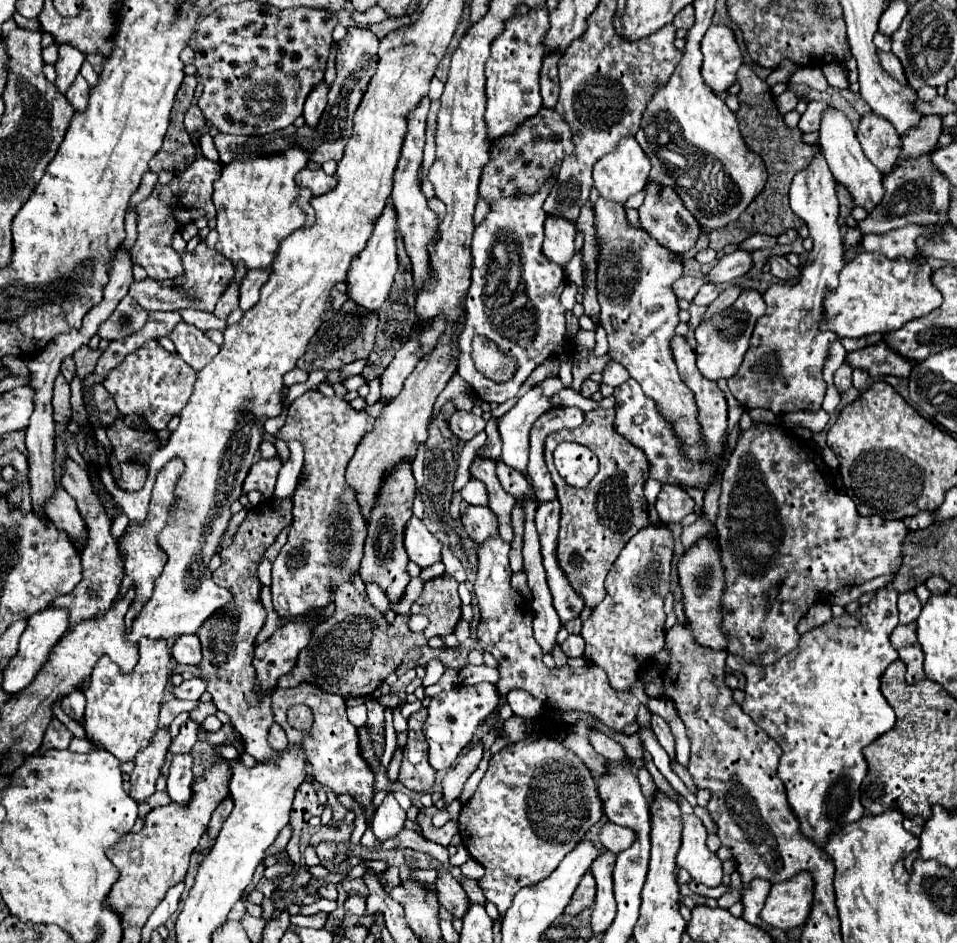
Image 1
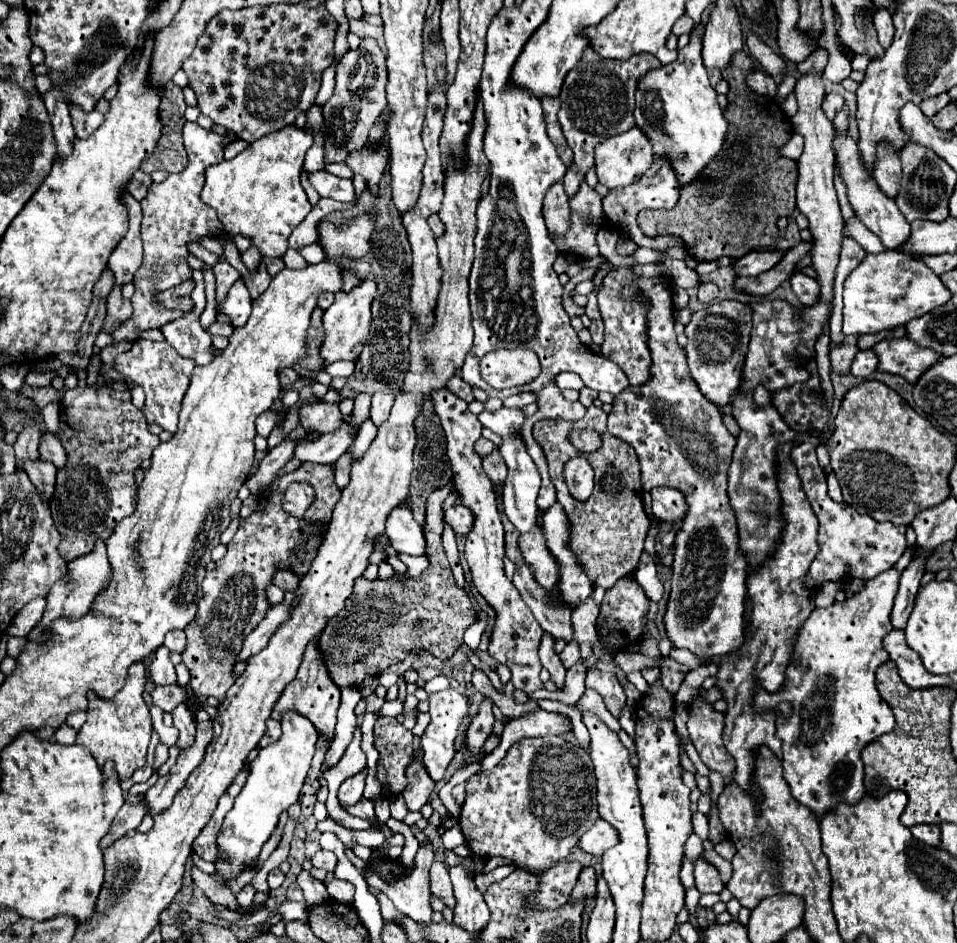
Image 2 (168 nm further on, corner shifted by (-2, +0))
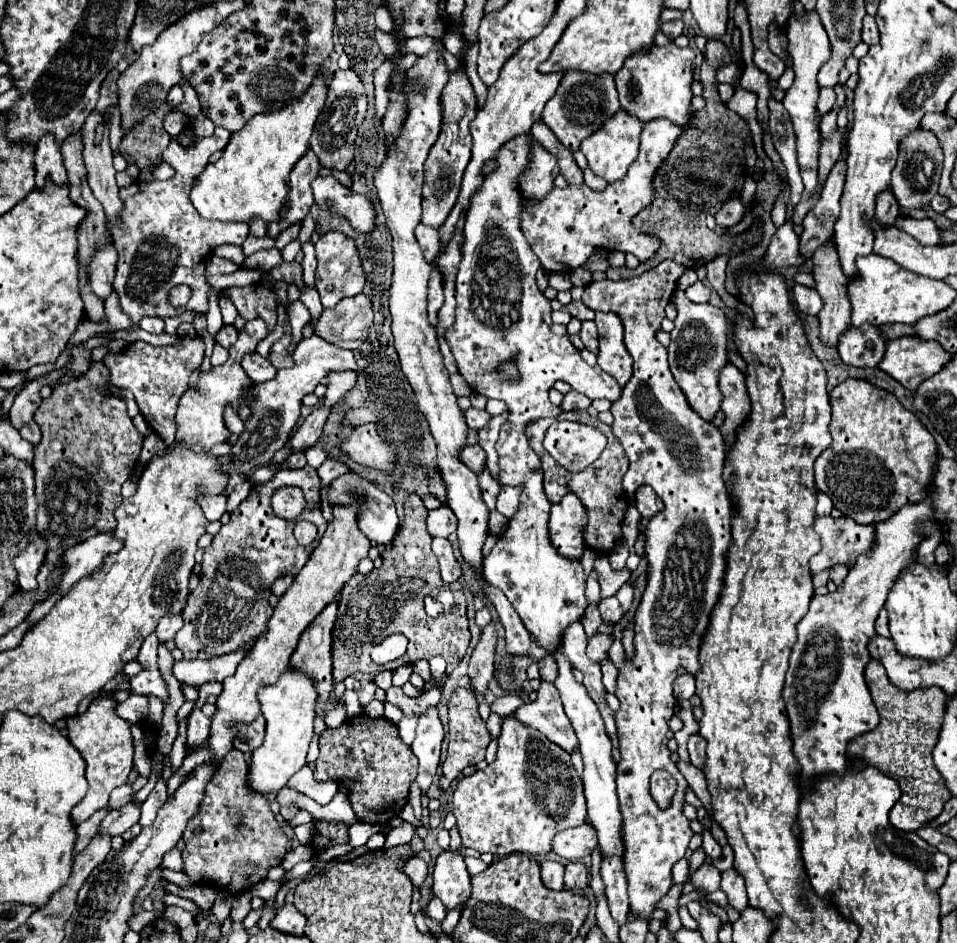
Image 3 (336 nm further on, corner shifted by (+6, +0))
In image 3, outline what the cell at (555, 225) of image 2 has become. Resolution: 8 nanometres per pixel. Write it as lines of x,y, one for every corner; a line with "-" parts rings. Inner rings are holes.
532,141
532,161
520,179
522,195
528,201
542,201
552,189
558,175
556,157

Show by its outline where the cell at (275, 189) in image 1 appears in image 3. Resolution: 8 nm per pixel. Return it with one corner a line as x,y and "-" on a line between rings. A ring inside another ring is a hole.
318,75
300,99
280,111
256,115
242,131
232,133
224,155
216,163
208,163
192,185
190,199
198,213
224,223
250,223
254,217
262,219
266,225
280,221
284,209
288,209
288,175
296,161
308,151
308,139
324,101
326,81

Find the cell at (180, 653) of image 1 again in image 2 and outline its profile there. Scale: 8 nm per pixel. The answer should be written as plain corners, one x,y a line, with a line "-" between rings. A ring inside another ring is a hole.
180,629
168,631
168,633
166,633
164,645
166,645
170,651
182,653
182,649
184,649
184,645
186,645
186,635
184,635
184,631
180,631

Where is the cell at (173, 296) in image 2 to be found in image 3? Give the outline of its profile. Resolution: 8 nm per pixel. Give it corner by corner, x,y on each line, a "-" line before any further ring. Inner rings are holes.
176,285
176,287
170,289
168,301
170,301
170,305
174,305
174,307
184,307
190,297
192,297
192,291
190,291
188,285

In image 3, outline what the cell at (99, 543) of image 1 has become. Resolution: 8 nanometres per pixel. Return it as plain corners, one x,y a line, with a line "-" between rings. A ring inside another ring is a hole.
32,421
30,425
24,425
24,427
20,429
20,435
22,435
26,441
30,441
32,445
38,445
38,443
40,443
40,437
42,437
42,435
40,435
40,427
38,427
34,421

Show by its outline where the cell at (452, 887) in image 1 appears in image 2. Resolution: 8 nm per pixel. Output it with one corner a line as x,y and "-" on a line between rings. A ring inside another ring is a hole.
434,861
432,863
432,869
430,869
430,891
442,899
448,907
454,907
456,905
456,899
454,899
454,893
452,893
452,883
450,883
450,877
448,877
448,867
440,861

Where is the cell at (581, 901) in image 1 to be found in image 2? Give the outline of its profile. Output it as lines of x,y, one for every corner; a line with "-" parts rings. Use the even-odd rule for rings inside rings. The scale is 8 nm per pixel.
584,867
580,871
580,877
578,877
578,883
572,891
572,899
592,899
596,895
596,873
594,873
594,867

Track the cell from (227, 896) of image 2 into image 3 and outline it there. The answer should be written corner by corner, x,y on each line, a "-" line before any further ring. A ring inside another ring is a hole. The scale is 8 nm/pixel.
174,848
166,853
164,855
164,859
162,860
162,866
173,871
182,871
183,865
184,863
181,852
177,848

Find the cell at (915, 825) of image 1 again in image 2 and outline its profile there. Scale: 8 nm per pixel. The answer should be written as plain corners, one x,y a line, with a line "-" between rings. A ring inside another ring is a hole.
914,825
910,827
912,835
918,839
918,841
924,841
928,845
940,845
940,825

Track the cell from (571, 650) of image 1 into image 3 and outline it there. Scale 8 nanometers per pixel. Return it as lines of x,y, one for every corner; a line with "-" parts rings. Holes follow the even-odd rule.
550,655
540,661
540,677
544,681
554,681
554,677
556,677
556,661
552,661

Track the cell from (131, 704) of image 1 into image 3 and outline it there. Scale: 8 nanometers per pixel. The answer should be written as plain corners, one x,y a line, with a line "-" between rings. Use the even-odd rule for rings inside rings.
104,693
102,697
96,697
86,713
72,715
66,719
68,723
68,739
70,743
80,751
80,755
86,761
86,779
88,779
88,793
86,797
72,809
72,819
76,823
86,821
94,811
102,809
108,799
110,791
114,787
120,787
128,781
128,773
134,767
134,747
132,747
132,731
130,721
124,721
116,715
116,699
114,693

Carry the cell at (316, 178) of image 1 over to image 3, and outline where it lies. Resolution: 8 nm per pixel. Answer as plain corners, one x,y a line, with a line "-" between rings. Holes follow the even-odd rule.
316,177
312,181
314,201
320,209
348,217
350,225
358,231
370,231
374,227
374,207
366,195
354,195
346,185
334,177

